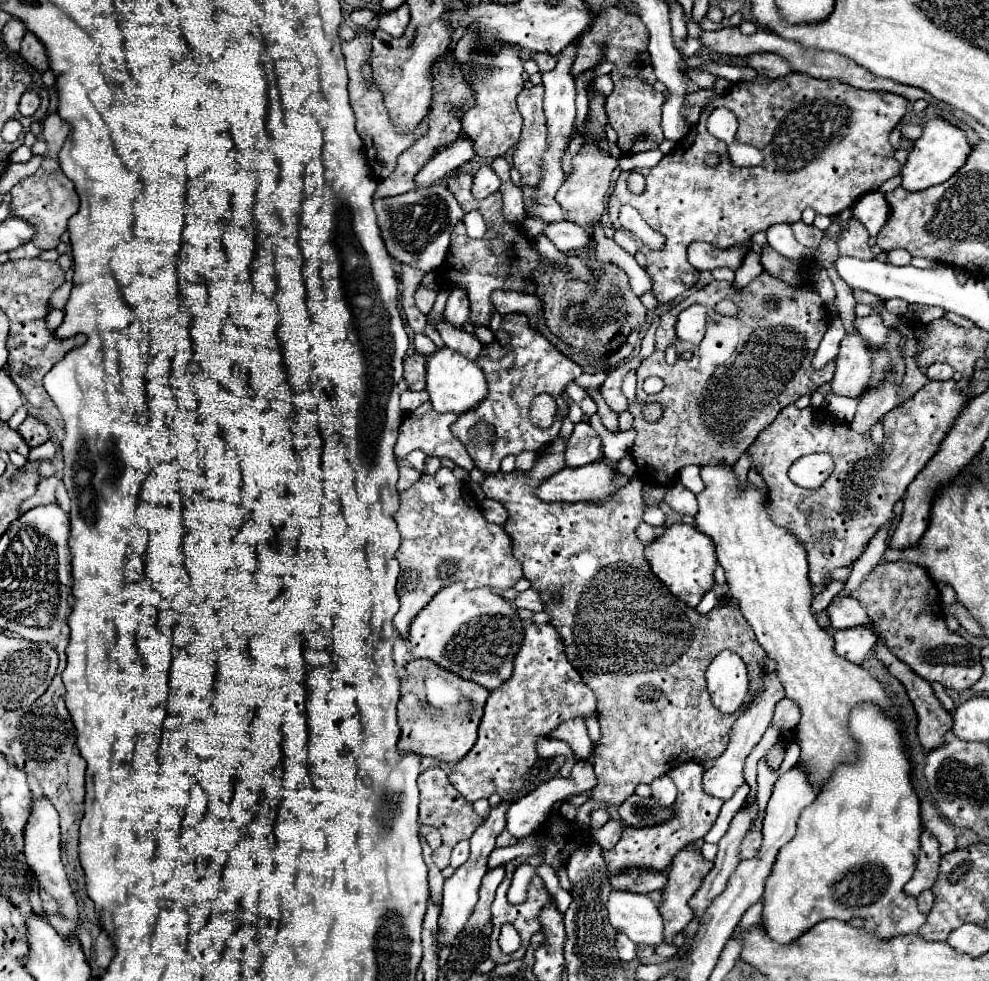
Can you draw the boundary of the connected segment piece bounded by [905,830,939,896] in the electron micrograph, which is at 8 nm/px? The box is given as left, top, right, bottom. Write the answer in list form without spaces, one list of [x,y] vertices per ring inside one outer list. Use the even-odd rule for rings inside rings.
[[[923,830],[917,868],[915,868],[911,882],[905,884],[905,894],[907,896],[919,896],[923,890],[931,888],[933,882],[937,880],[937,870],[939,870],[937,840],[927,830]]]

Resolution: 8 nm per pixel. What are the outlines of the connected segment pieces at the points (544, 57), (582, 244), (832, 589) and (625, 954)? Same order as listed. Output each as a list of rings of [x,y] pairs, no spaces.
[[[531,54],[531,58],[539,64],[539,72],[551,70],[555,66],[555,62],[557,62],[557,58],[551,56],[551,54]]]
[[[553,222],[545,230],[545,234],[561,252],[591,250],[595,246],[595,240],[589,238],[585,234],[585,230],[581,226],[577,226],[575,222]]]
[[[833,580],[827,588],[823,588],[821,592],[817,592],[817,594],[813,596],[813,602],[811,602],[811,610],[813,610],[813,614],[815,614],[815,616],[821,614],[821,612],[829,606],[829,602],[837,596],[837,592],[839,592],[843,586],[845,586],[845,582],[837,582],[837,580]]]
[[[617,934],[617,950],[619,950],[619,958],[623,962],[631,962],[635,958],[635,950],[637,946],[623,934]]]

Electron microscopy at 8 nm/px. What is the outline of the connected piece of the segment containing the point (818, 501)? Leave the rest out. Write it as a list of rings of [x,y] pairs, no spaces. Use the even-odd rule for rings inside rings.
[[[955,380],[925,384],[913,398],[883,416],[885,444],[881,448],[871,436],[853,432],[847,422],[823,420],[823,408],[797,408],[795,404],[785,406],[757,436],[749,452],[753,456],[753,466],[769,486],[769,514],[773,522],[789,526],[799,542],[803,542],[813,586],[829,584],[831,570],[851,566],[861,558],[877,530],[893,520],[895,502],[905,496],[907,486],[933,458],[941,440],[969,402],[969,392],[957,390]],[[813,452],[829,452],[835,460],[835,470],[819,488],[807,490],[793,484],[787,470],[797,458]]]

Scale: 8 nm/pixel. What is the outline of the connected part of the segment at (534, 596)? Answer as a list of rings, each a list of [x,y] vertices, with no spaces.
[[[529,588],[529,590],[521,592],[515,598],[515,608],[527,608],[531,612],[541,612],[545,608],[545,604],[541,600],[541,592],[535,590],[535,588]]]

